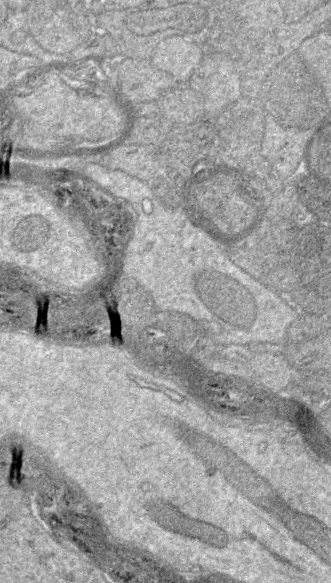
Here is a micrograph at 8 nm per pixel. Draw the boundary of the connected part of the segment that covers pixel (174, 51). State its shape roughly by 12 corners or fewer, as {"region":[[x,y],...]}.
{"region":[[173,35],[150,62],[187,84],[203,56],[196,43]]}

